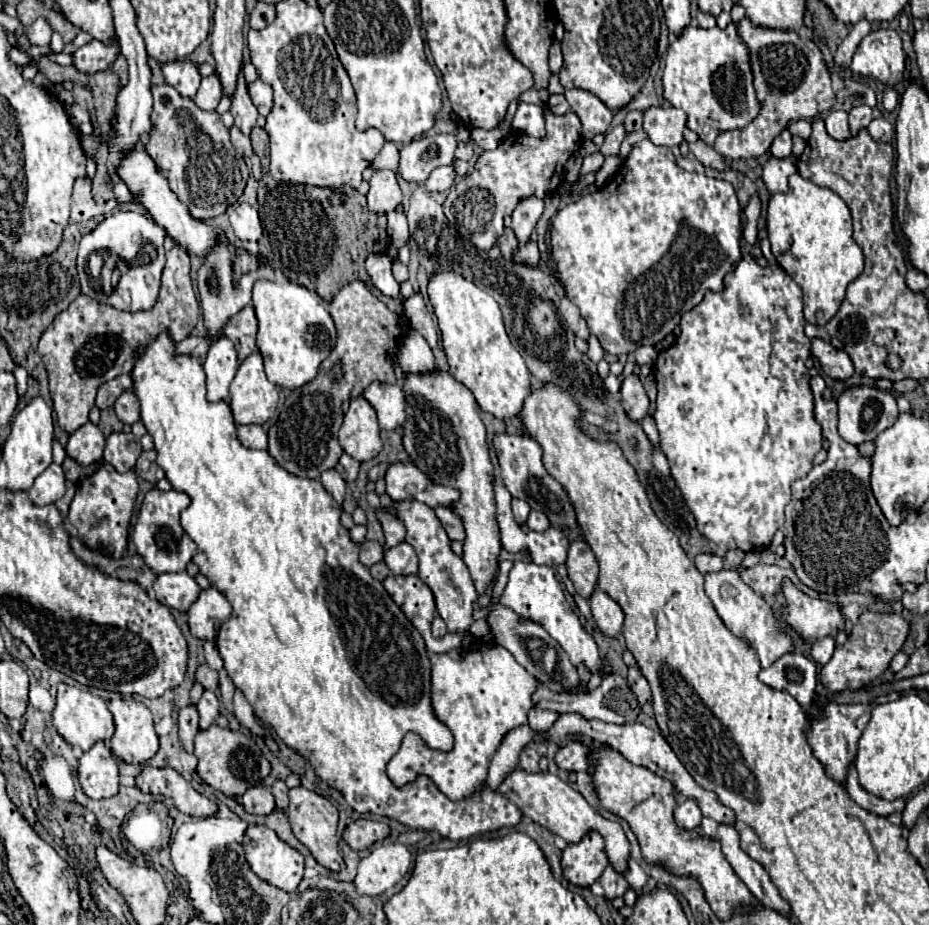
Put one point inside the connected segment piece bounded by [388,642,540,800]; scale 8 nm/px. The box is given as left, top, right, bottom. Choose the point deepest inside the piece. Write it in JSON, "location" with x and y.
{"location":[480,697]}

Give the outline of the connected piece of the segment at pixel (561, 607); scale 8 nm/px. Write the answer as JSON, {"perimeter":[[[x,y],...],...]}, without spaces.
{"perimeter":[[[514,562],[508,584],[502,592],[502,604],[512,608],[514,612],[518,612],[520,616],[544,626],[546,632],[564,648],[564,652],[568,654],[568,658],[574,666],[586,664],[586,668],[590,672],[598,672],[598,674],[602,672],[602,658],[600,658],[598,646],[596,646],[594,638],[580,624],[578,614],[568,606],[564,592],[562,592],[562,588],[554,576],[554,570],[550,566]]]}

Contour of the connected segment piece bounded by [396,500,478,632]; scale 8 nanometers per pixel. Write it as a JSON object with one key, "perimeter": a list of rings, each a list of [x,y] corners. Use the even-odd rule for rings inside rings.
{"perimeter":[[[402,500],[396,502],[396,518],[404,522],[406,526],[406,542],[416,550],[420,558],[420,578],[424,584],[430,586],[436,600],[436,610],[442,616],[442,620],[448,626],[448,632],[466,632],[472,618],[472,604],[478,598],[478,592],[474,588],[474,580],[470,578],[470,572],[460,556],[456,556],[450,548],[450,538],[446,536],[446,530],[442,528],[436,512],[428,508],[426,504],[418,500]]]}

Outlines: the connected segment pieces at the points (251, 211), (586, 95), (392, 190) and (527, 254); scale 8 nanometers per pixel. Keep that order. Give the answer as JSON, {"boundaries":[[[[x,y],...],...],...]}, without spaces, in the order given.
{"boundaries":[[[[240,204],[230,215],[230,224],[240,240],[258,242],[262,236],[262,224],[256,207]]],[[[566,90],[564,92],[570,108],[578,114],[582,120],[582,136],[586,140],[592,140],[596,134],[604,134],[612,122],[610,108],[592,92],[588,90]]],[[[374,168],[370,178],[370,192],[368,192],[368,210],[370,212],[390,212],[402,202],[402,190],[398,186],[396,174],[392,170]]],[[[530,240],[528,244],[520,244],[520,250],[516,252],[514,256],[516,262],[524,262],[524,264],[532,264],[536,266],[540,262],[540,252],[538,252],[538,246],[534,240]]]]}

